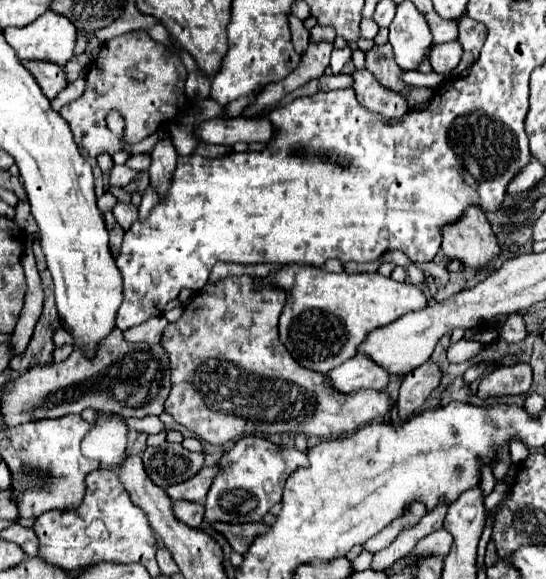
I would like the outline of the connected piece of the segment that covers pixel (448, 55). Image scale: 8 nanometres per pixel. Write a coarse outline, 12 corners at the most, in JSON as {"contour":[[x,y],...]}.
{"contour":[[458,40],[436,44],[430,64],[438,74],[454,70],[462,58]]}

